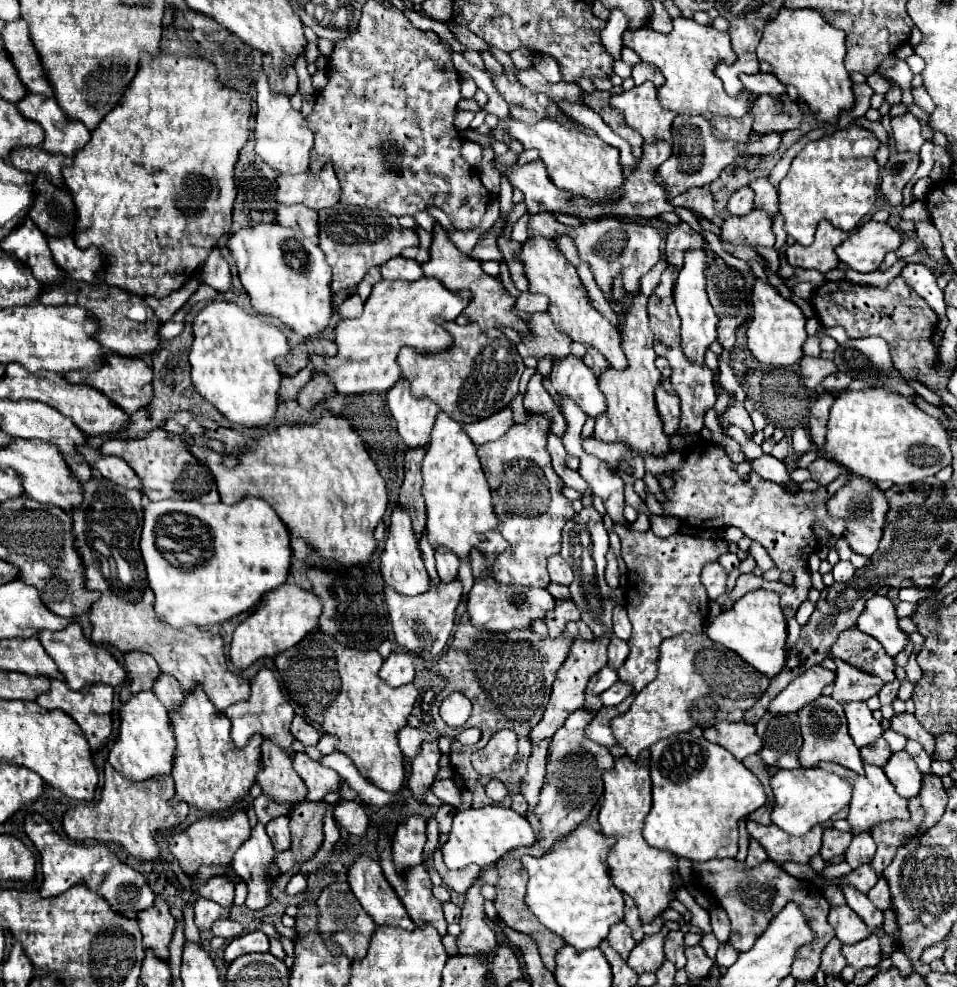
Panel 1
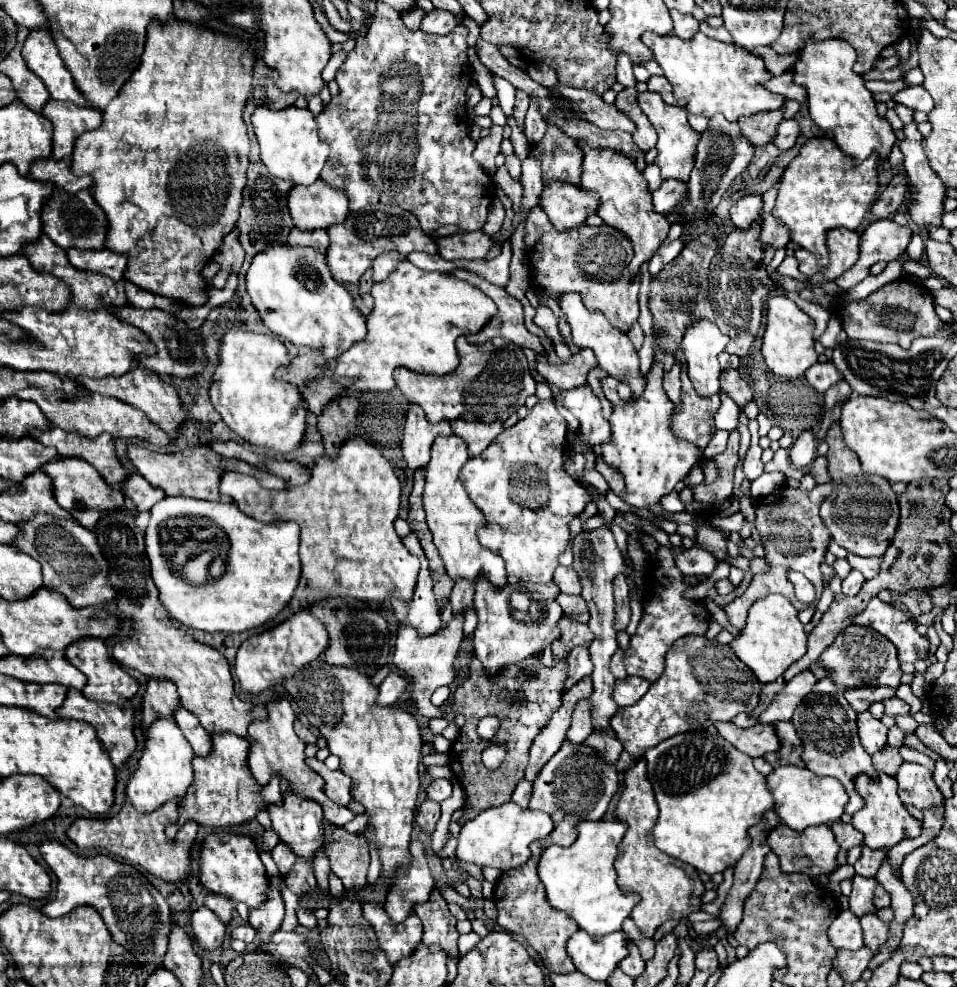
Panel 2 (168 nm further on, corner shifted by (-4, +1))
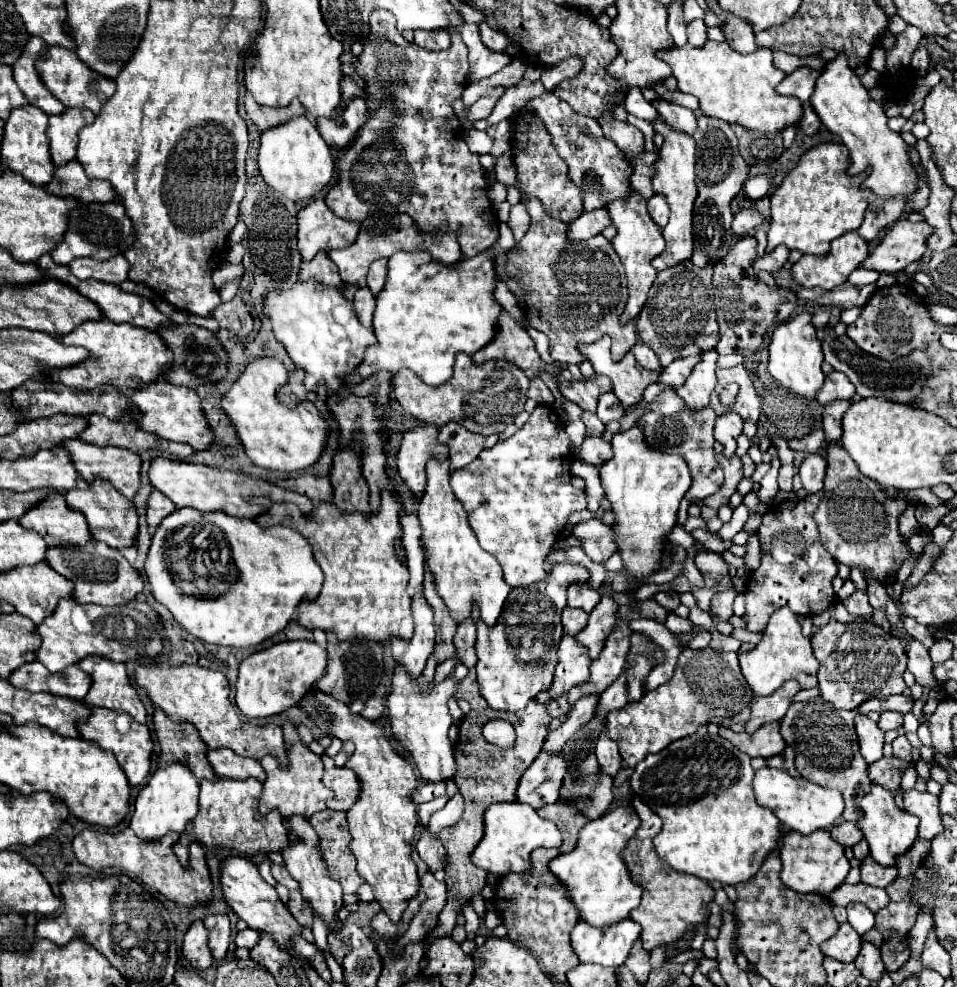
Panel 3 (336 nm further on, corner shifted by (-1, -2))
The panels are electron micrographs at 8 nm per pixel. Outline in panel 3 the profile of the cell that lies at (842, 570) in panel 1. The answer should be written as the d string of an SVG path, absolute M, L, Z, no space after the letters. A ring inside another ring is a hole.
M855 590L855 594L851 598L843 600L843 604L849 610L849 614L853 614L853 616L869 618L873 614L873 608L871 608L871 604L867 600L867 594L863 594L861 590Z

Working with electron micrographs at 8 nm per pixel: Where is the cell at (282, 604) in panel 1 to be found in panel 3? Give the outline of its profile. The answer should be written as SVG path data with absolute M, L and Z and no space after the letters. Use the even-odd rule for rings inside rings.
M307 640L295 642L281 642L261 652L251 654L239 666L239 680L237 680L237 696L235 702L243 716L247 718L267 718L285 712L291 706L297 706L301 698L313 688L313 684L325 676L327 666L327 652Z

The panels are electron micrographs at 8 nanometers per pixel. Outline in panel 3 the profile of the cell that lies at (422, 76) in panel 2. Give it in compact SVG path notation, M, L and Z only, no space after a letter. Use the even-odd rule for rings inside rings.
M375 8L371 12L371 34L363 42L365 50L359 56L355 68L357 70L403 70L399 78L389 82L367 80L367 106L369 118L367 124L359 130L355 144L341 156L335 158L339 166L339 180L331 186L325 196L327 206L345 220L363 222L373 214L409 214L415 224L425 232L455 232L459 236L459 244L463 256L471 258L485 252L499 240L499 220L495 208L487 198L489 180L485 176L483 166L479 164L479 154L471 154L467 144L461 138L459 120L453 116L451 102L461 98L469 78L469 62L467 62L467 46L461 42L457 32L451 34L451 48L445 52L427 52L417 44L407 42L397 30L397 20L389 10Z

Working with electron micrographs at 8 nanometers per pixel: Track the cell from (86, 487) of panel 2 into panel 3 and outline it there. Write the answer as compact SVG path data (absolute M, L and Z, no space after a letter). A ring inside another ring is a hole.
M97 480L95 484L91 484L91 488L87 492L83 490L69 490L65 494L67 504L73 510L79 510L85 514L93 540L105 542L111 548L127 548L127 546L135 546L135 538L139 532L139 520L137 520L137 508L133 502L129 502L123 494L117 494L117 490L105 482L105 480Z

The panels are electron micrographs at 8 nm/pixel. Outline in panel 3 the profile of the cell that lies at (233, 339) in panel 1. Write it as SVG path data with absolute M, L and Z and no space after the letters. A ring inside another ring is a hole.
M259 358L247 366L221 400L251 462L277 472L295 472L313 466L323 454L329 436L329 424L313 402L301 402L295 410L289 410L279 402L277 392L287 384L287 378L289 372L279 360Z

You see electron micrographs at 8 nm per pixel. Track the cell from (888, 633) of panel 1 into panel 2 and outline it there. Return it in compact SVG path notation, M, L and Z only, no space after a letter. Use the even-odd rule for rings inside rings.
M874 597L868 607L852 619L856 625L872 627L888 641L892 641L898 649L900 663L914 663L916 659L924 659L928 655L928 639L918 635L916 623L912 617L892 603L884 603Z

